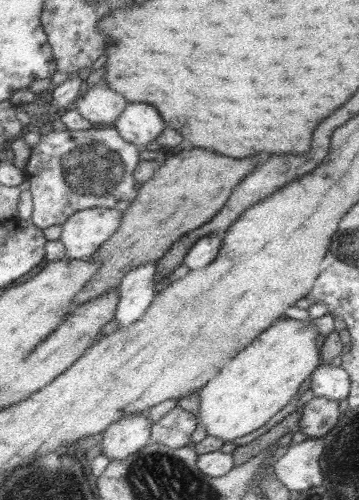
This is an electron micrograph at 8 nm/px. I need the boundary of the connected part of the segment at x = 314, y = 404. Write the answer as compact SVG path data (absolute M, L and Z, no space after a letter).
M313 397L302 406L298 430L309 438L321 438L338 420L338 402L323 397Z

